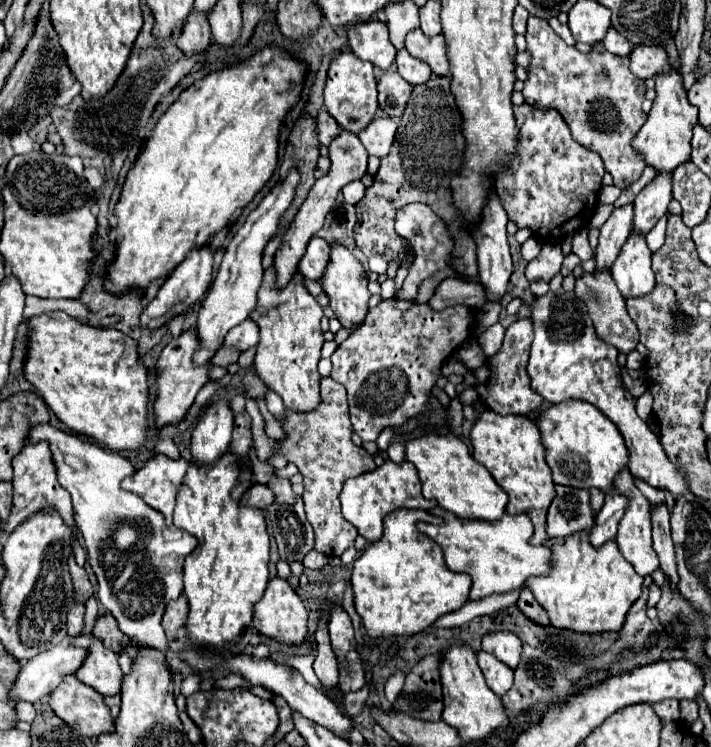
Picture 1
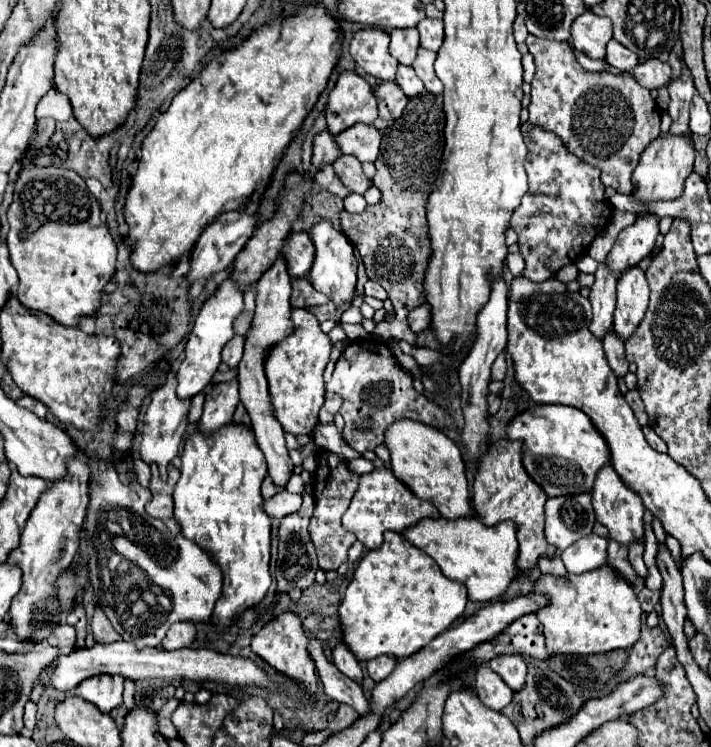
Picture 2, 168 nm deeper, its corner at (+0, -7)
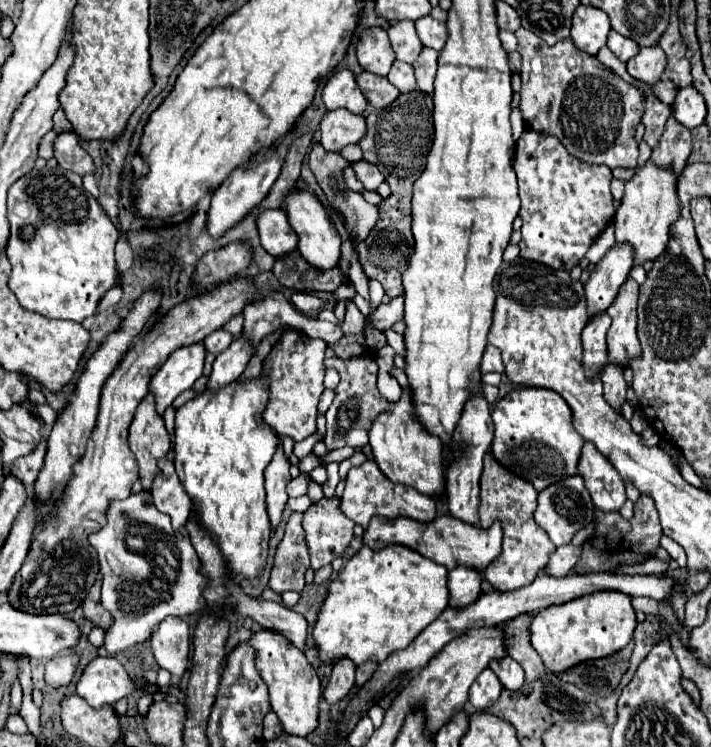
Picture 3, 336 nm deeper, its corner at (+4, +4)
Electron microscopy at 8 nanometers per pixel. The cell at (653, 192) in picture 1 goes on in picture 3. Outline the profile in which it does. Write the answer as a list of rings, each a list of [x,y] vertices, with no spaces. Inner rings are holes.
[[[614,246],[592,270],[590,280],[584,284],[588,320],[606,312],[614,302],[620,286],[626,282],[632,268],[632,250]]]

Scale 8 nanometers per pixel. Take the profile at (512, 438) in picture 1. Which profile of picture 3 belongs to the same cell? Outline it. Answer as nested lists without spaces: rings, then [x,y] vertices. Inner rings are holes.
[[[486,454],[484,470],[480,476],[480,526],[490,528],[494,520],[500,520],[504,538],[502,552],[488,564],[484,578],[498,592],[510,592],[528,586],[544,568],[544,560],[548,560],[548,556],[556,550],[556,546],[548,540],[548,534],[534,522],[532,514],[536,510],[536,496],[538,492],[532,488],[532,484],[512,476],[512,472],[500,468],[500,464],[496,464],[490,454]]]

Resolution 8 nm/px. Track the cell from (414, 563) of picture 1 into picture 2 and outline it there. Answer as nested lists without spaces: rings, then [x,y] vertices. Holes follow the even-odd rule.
[[[386,531],[380,549],[372,549],[360,559],[354,581],[348,585],[338,609],[342,641],[360,661],[378,655],[408,657],[426,647],[446,631],[468,603],[466,587],[442,575],[430,555],[414,547],[402,533]]]

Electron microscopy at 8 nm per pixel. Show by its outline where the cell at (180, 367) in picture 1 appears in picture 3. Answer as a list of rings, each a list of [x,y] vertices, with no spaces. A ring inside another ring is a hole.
[[[148,394],[132,420],[128,442],[132,440],[132,452],[138,460],[138,472],[140,482],[146,492],[150,492],[152,482],[158,474],[158,460],[166,456],[172,448],[170,434],[164,428],[162,416],[156,416],[156,410],[152,408],[152,394]]]

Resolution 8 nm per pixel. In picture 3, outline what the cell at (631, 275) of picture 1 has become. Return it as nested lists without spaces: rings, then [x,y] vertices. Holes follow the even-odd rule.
[[[628,278],[620,288],[616,300],[606,310],[612,318],[608,330],[608,358],[612,364],[628,368],[632,358],[640,358],[642,348],[636,336],[636,296],[638,284]]]

